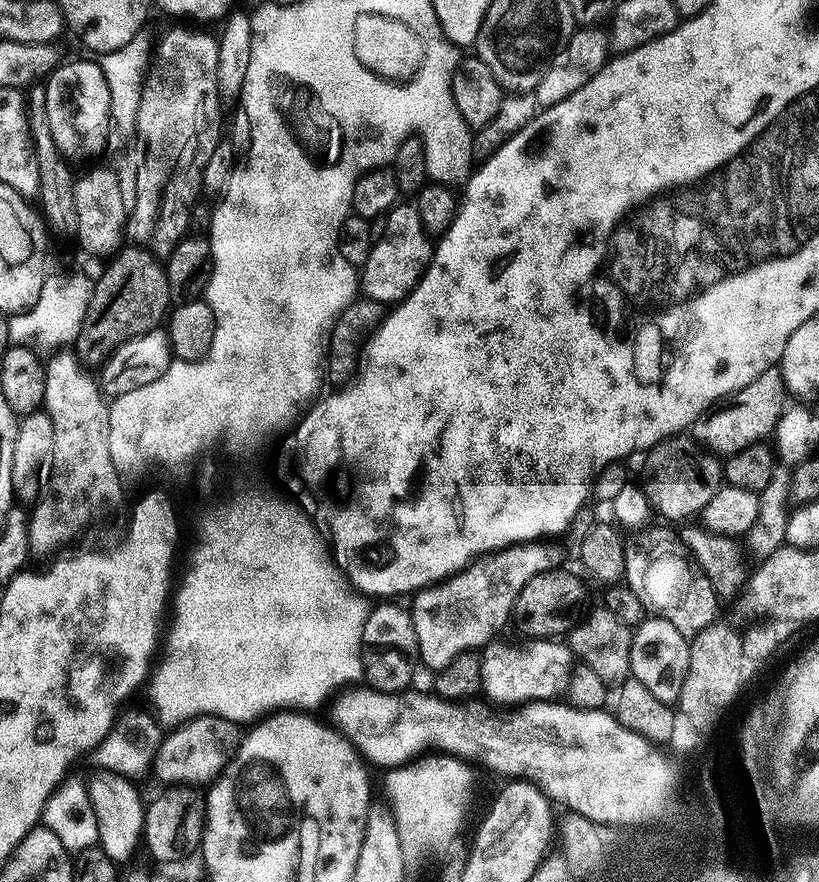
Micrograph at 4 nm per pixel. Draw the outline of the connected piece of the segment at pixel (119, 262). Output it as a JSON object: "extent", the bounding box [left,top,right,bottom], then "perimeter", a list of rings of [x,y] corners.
{"extent":[74,246,173,366],"perimeter":[[[127,246],[121,247],[119,251],[115,253],[107,261],[108,269],[101,274],[100,277],[95,277],[92,286],[92,297],[88,302],[88,309],[85,312],[85,320],[83,326],[81,326],[81,332],[78,334],[76,341],[74,343],[74,351],[80,358],[80,363],[85,366],[99,366],[112,355],[114,350],[118,350],[118,346],[122,346],[126,342],[130,342],[130,338],[138,338],[142,334],[147,332],[157,331],[165,323],[166,317],[170,312],[170,305],[173,303],[172,295],[170,294],[170,286],[168,285],[168,279],[166,278],[166,270],[164,269],[164,264],[162,263],[161,257],[155,256],[148,248],[143,246],[131,246],[132,248],[127,248]]]}

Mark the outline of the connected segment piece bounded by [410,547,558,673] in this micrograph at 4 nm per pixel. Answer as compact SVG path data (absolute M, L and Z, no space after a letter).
M515 547L504 548L475 560L463 572L458 572L437 586L417 593L411 599L410 611L414 622L414 634L418 634L418 650L420 651L418 660L423 667L425 664L426 667L432 668L433 673L438 673L446 666L450 666L450 662L458 658L458 654L480 650L495 641L501 635L499 632L504 627L509 627L515 599L518 598L526 582L530 578L537 577L538 574L552 571L558 564L548 548L542 549L540 556L534 557L533 560L519 560L516 552Z

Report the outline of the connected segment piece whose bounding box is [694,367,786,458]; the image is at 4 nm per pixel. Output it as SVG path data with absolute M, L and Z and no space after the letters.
M779 367L768 368L758 374L758 378L750 382L750 386L734 393L727 402L709 411L695 425L695 437L715 453L722 452L721 455L726 458L738 454L738 450L746 450L746 446L767 441L775 433L778 422L785 414L784 396L786 397L786 387Z

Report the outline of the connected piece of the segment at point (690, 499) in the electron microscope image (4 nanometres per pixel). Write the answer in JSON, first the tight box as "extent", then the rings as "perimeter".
{"extent":[642,434,722,520],"perimeter":[[[677,434],[668,436],[662,442],[658,442],[653,448],[649,448],[646,453],[644,468],[648,473],[644,476],[642,489],[647,496],[653,511],[659,516],[662,515],[668,520],[684,520],[690,516],[696,517],[703,513],[705,506],[718,494],[722,487],[722,464],[711,451],[703,447],[696,448],[697,441],[688,434]]]}

